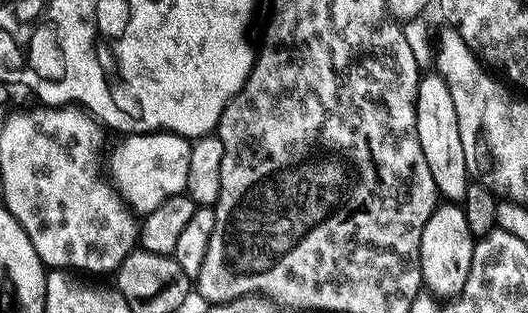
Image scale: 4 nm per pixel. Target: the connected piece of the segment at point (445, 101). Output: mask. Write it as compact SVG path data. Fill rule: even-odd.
M427 71L420 76L419 90L415 100L417 115L417 135L421 151L425 151L425 163L433 174L433 183L448 202L462 202L469 184L469 174L465 163L465 147L461 147L461 131L457 131L457 111L453 111L453 95L438 72Z

